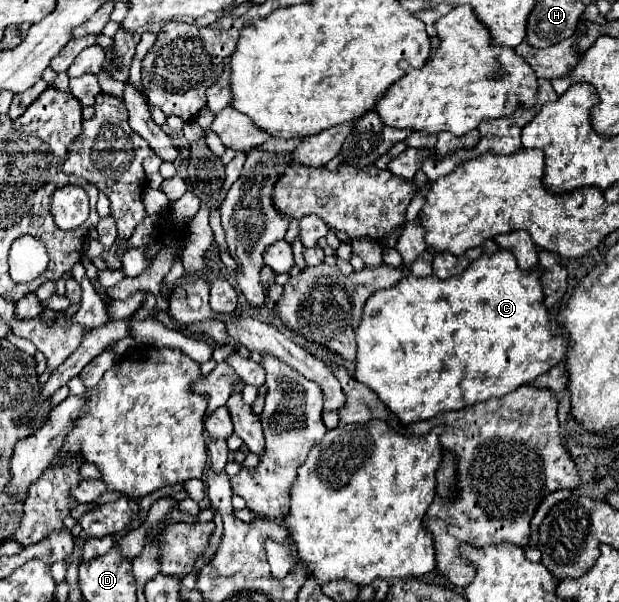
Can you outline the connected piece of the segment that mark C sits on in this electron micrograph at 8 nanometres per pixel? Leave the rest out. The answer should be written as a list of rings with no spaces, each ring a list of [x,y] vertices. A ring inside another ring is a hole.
[[[499,250],[493,256],[481,256],[479,260],[475,260],[461,276],[457,274],[457,276],[447,278],[447,280],[439,280],[435,276],[425,276],[425,278],[405,276],[405,278],[401,278],[401,282],[397,286],[387,288],[387,290],[377,290],[367,300],[365,316],[357,328],[355,380],[369,386],[381,398],[381,402],[391,412],[395,412],[395,416],[403,424],[413,424],[413,422],[429,420],[441,412],[461,410],[465,406],[471,406],[475,402],[483,402],[489,398],[501,398],[501,396],[513,392],[517,386],[529,384],[539,374],[545,374],[547,370],[557,366],[563,358],[565,358],[565,338],[561,338],[559,334],[551,334],[551,318],[549,318],[549,310],[545,306],[545,294],[541,290],[541,266],[537,266],[535,270],[529,270],[529,272],[521,270],[517,266],[513,254],[509,254],[509,250]]]

